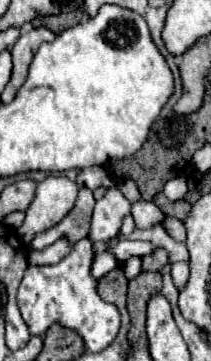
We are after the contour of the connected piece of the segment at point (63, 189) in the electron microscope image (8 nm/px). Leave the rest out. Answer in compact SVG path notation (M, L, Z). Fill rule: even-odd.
M48 176L36 188L34 202L26 210L26 220L18 234L28 244L34 234L58 224L72 208L78 196L78 184L66 176Z

